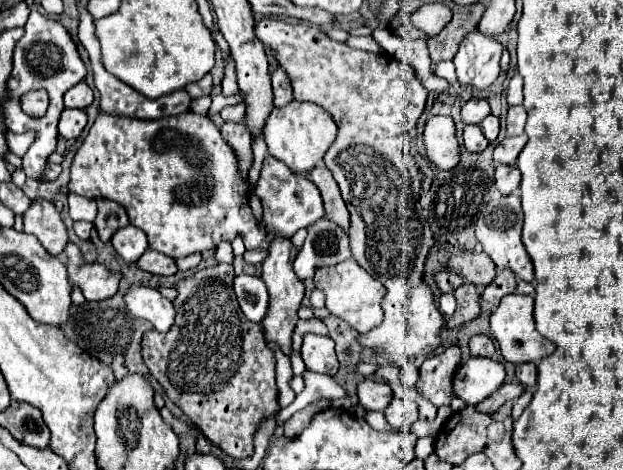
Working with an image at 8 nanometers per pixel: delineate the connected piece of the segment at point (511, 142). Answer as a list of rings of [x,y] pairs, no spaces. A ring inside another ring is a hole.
[[[518,135],[518,137],[504,137],[502,143],[496,145],[494,149],[494,163],[504,163],[504,165],[514,165],[516,157],[520,155],[520,151],[526,145],[526,135]]]

